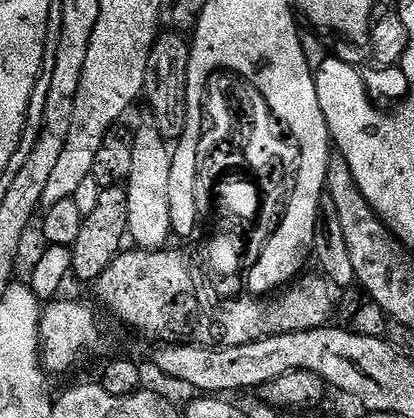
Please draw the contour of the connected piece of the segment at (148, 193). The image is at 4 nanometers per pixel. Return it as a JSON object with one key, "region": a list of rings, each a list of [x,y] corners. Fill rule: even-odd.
{"region":[[[154,124],[135,127],[132,135],[134,153],[130,164],[130,176],[126,183],[128,192],[128,238],[139,249],[155,251],[169,245],[168,237],[173,237],[170,216],[170,168],[172,150],[169,143]]]}

